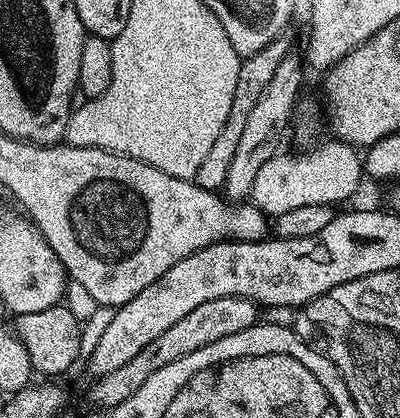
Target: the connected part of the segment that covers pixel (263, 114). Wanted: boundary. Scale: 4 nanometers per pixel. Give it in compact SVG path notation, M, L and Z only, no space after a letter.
M290 55L281 60L275 75L267 83L267 87L263 87L263 91L259 94L259 103L255 103L247 124L243 126L235 156L231 159L231 167L227 171L223 190L226 198L248 198L252 191L255 175L258 174L263 163L279 153L282 148L280 147L280 137L284 135L288 125L290 128L295 117L298 100L302 96L301 84L305 81L304 72L306 73L306 70L303 68L302 58Z

